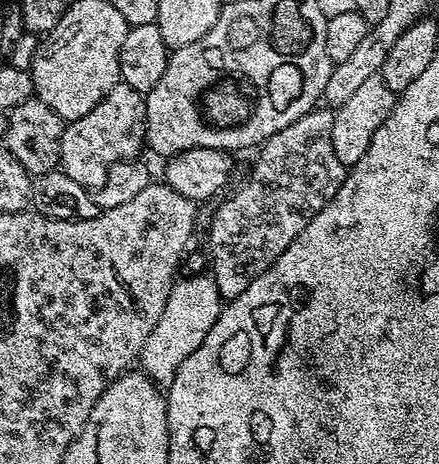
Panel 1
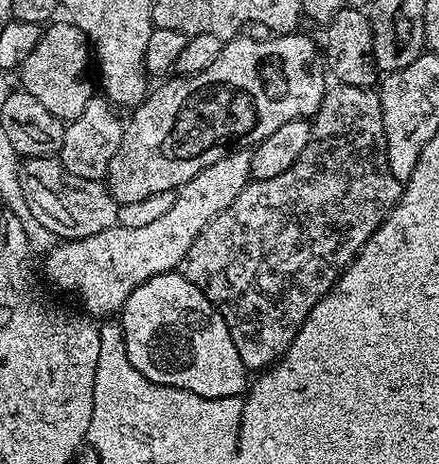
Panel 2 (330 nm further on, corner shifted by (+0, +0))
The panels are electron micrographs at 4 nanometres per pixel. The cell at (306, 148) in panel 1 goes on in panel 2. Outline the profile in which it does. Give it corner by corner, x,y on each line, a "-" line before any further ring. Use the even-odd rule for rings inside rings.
361,88
349,91
347,94
348,100
340,104
340,120
317,119
312,124
312,141
306,146
306,150
302,150
302,158
298,158
298,162
294,162
294,166
290,166
286,174
278,174
278,178
252,180
246,185
242,194
238,194
238,198
234,198
234,202
230,202
230,206
226,206
226,210
219,212
202,230
202,234
194,238
194,246
186,250
186,258
180,263
179,272
187,280
194,282
194,286
198,286
198,290
202,290
202,294
206,294
209,302
220,311
234,338
234,346
242,362
253,369
254,367
256,370
271,368
288,351
298,330
306,322
310,310
314,310
318,301
336,284
341,272
352,263
353,258
362,250
362,246
372,237
374,230
378,230
378,226
392,213
392,207
400,200
402,182
394,178
394,174
390,174
390,162
386,154
386,134
382,126
380,93
372,88

